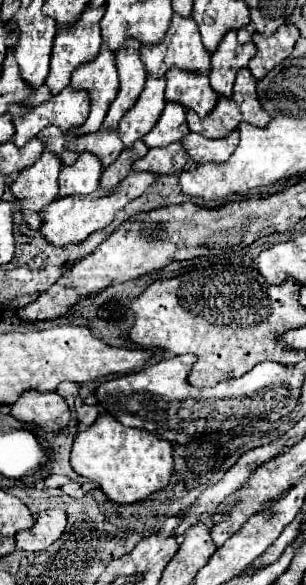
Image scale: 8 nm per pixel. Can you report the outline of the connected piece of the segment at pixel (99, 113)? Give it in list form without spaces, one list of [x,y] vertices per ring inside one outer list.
[[[103,44],[101,52],[97,54],[97,58],[93,62],[83,64],[73,72],[71,88],[89,92],[89,100],[91,100],[89,118],[85,120],[83,126],[79,126],[77,136],[97,132],[105,120],[109,104],[115,100],[115,94],[119,90],[119,76],[115,70],[115,54],[109,52],[107,46]]]

